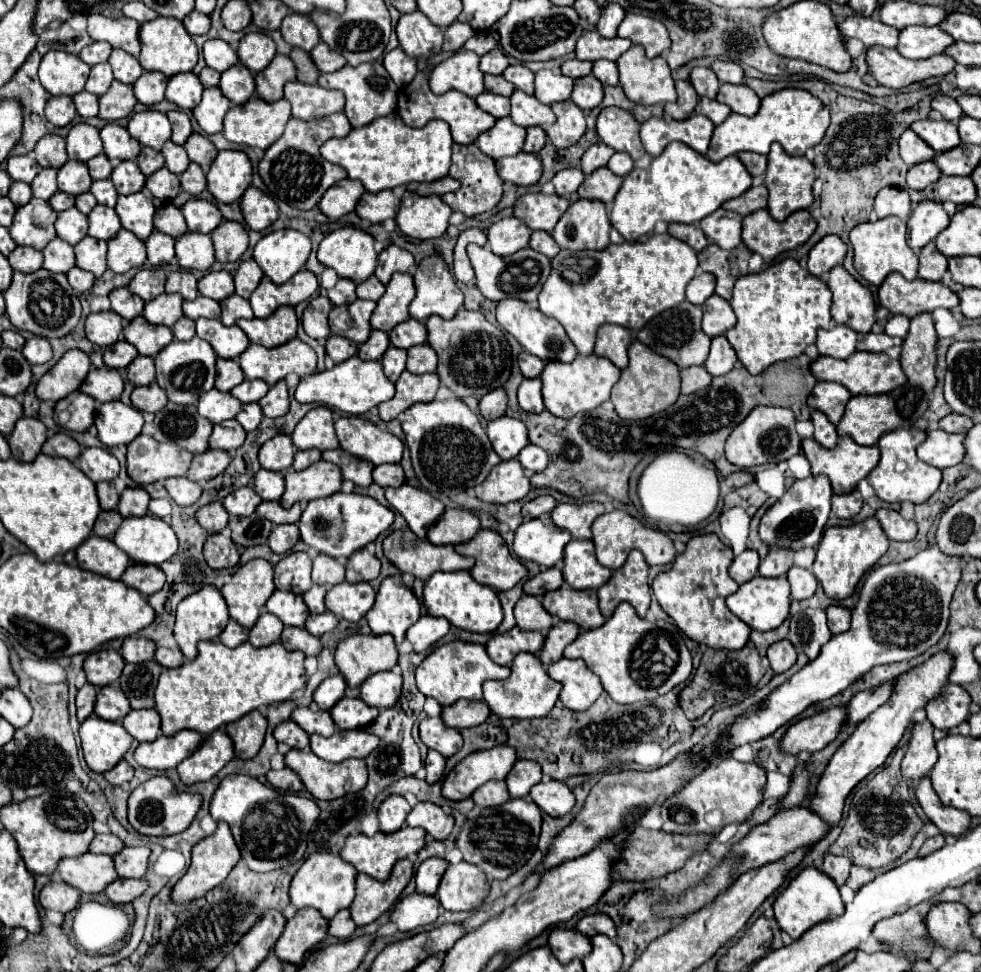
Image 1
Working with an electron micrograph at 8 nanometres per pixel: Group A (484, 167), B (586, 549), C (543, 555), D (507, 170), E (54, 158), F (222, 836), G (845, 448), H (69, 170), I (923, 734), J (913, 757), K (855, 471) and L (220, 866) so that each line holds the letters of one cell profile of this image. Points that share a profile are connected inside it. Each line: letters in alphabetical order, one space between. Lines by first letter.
A
B
C
D
E
F L
G K
H
I J

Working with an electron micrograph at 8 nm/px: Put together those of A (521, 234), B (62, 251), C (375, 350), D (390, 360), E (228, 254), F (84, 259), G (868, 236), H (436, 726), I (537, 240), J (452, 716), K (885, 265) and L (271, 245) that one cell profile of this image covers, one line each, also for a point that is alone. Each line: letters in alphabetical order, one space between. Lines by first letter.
A
B
C
D
E
F
G K
H
I
J
L

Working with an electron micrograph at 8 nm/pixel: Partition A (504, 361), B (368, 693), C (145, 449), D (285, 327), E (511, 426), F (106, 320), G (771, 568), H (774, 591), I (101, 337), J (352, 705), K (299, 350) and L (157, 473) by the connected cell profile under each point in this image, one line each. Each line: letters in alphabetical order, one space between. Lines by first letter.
A
B
C L
D
E
F I
G
H
J
K

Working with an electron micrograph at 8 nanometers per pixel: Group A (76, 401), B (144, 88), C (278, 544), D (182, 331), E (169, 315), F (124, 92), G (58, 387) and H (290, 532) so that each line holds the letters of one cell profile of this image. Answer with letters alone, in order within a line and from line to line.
A
B
C H
D
E
F
G

